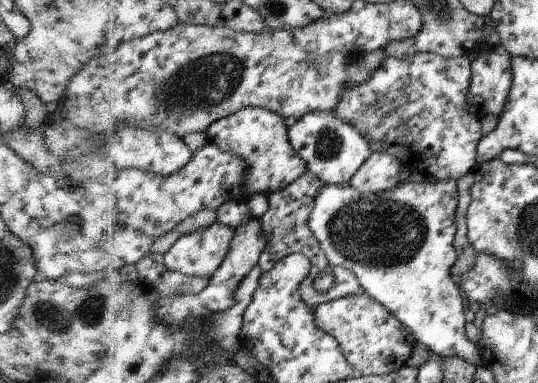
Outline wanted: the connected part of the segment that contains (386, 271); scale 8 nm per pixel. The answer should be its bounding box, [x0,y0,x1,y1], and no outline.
[311,179,482,366]

